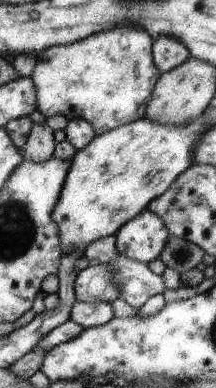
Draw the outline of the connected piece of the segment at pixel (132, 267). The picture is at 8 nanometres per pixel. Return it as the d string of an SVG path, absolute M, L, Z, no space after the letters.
M119 253L118 257L112 260L109 264L101 264L107 266L110 271L111 281L118 289L118 297L125 300L131 307L141 307L149 297L162 293L168 289L165 284L165 278L162 275L157 275L151 270L147 264L140 261L133 261L128 257L125 257L122 253Z

